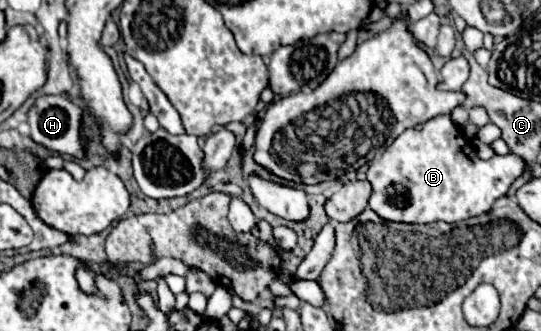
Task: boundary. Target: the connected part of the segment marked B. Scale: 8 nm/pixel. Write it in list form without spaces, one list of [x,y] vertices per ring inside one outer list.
[[[441,116],[425,122],[421,130],[405,130],[381,156],[369,162],[367,180],[373,188],[369,208],[389,222],[461,222],[487,212],[497,198],[507,194],[523,170],[525,162],[513,154],[481,160],[469,146],[465,132],[449,116]]]

